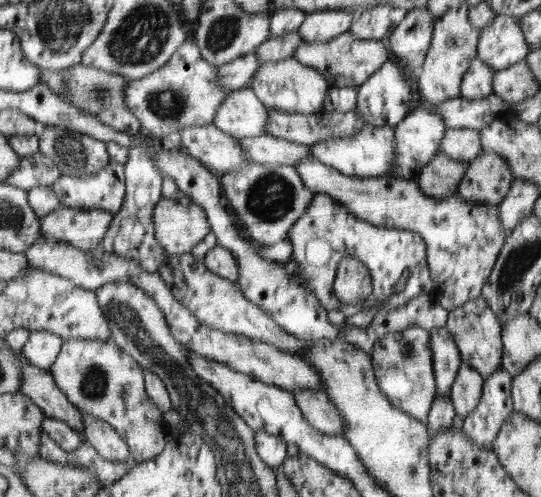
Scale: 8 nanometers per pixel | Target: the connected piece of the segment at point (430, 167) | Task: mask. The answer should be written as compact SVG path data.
M435 153L421 169L417 179L422 191L433 199L445 199L458 193L469 163L463 159L451 159L449 155Z

